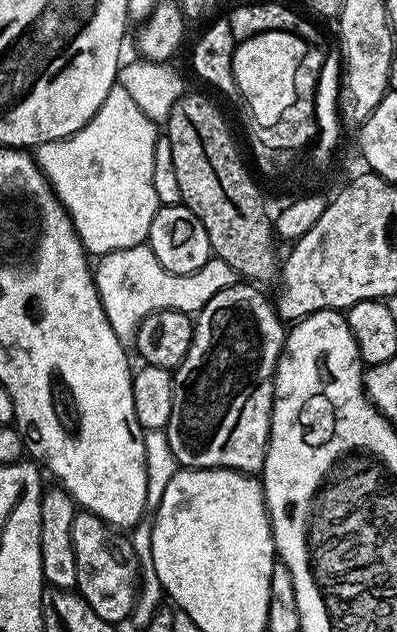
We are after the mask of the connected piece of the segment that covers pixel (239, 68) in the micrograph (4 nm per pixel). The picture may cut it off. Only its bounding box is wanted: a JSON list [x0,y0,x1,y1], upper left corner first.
[233,30,301,124]

